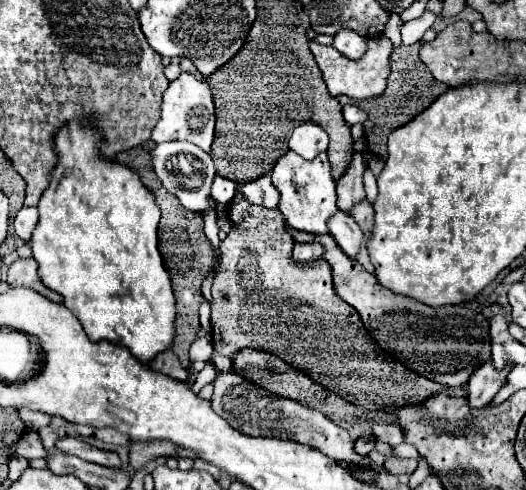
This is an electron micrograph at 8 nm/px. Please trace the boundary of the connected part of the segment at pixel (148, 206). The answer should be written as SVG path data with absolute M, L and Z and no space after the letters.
M69 122L69 126L65 126L65 130L59 130L59 134L55 134L55 148L59 154L59 164L51 174L51 186L43 192L43 198L39 200L39 224L33 232L31 238L31 246L33 246L33 258L39 264L39 278L41 282L59 292L63 296L63 304L79 318L83 330L87 332L87 336L91 338L91 342L101 342L101 340L109 340L117 346L125 346L129 348L129 352L141 360L141 364L149 364L157 354L161 354L163 350L169 350L175 338L175 298L173 298L173 290L171 290L171 278L169 272L163 266L159 248L157 248L157 224L161 218L159 208L155 206L155 200L151 198L151 192L145 190L143 182L139 182L135 178L135 174L131 174L131 170L127 170L127 166L115 166L115 162L109 162L105 158L99 156L99 146L101 146L101 138L97 134L97 130L93 126L89 126L87 122Z

